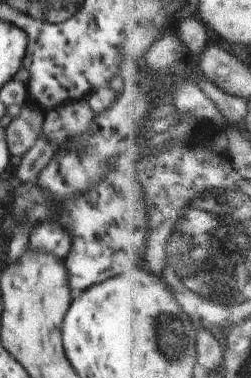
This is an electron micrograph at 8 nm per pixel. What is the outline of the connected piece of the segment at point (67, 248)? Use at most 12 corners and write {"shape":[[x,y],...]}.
{"shape":[[45,221],[30,234],[27,247],[64,260],[72,235],[61,223]]}

